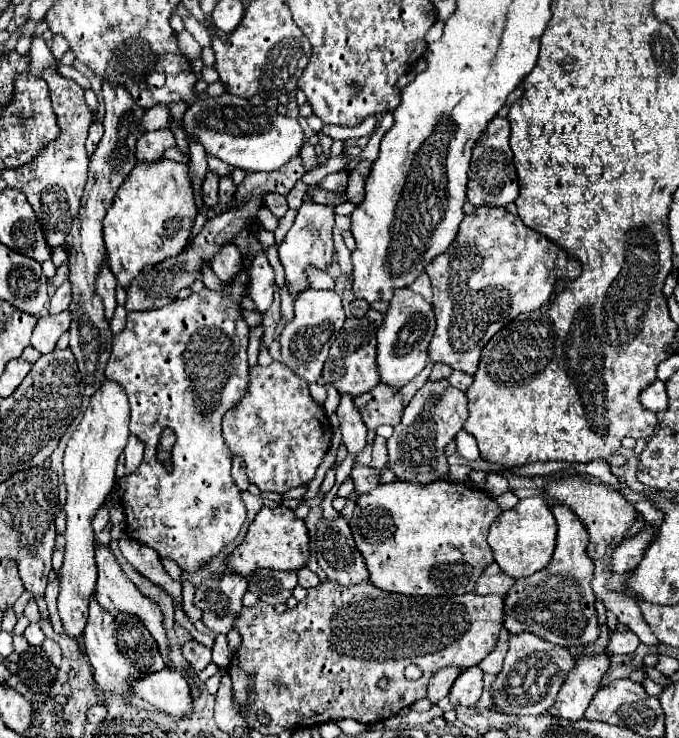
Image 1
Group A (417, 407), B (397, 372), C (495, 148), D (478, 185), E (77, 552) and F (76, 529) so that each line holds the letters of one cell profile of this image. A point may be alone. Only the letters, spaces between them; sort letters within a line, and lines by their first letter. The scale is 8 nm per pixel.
A
B
C D
E F

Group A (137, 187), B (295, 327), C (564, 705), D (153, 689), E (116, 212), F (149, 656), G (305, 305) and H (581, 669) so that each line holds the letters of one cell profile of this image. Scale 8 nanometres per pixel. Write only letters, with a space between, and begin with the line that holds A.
A E
B G
C H
D
F

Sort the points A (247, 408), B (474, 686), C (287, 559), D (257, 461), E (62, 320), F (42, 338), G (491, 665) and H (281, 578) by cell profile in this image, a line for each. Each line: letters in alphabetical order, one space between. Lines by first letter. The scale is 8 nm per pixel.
A D
B
C
E F
G
H

